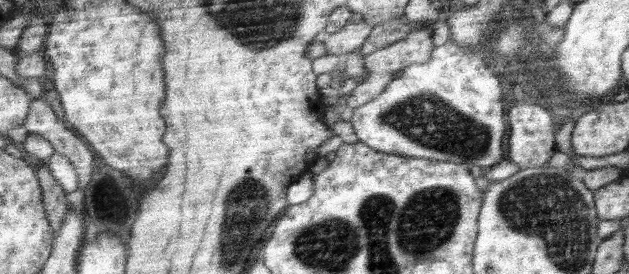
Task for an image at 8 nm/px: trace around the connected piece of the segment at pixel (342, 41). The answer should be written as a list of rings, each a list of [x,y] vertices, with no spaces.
[[[367,22],[360,24],[349,23],[336,34],[325,35],[320,42],[327,47],[329,54],[334,54],[343,59],[343,56],[360,49],[370,37],[373,27]]]

